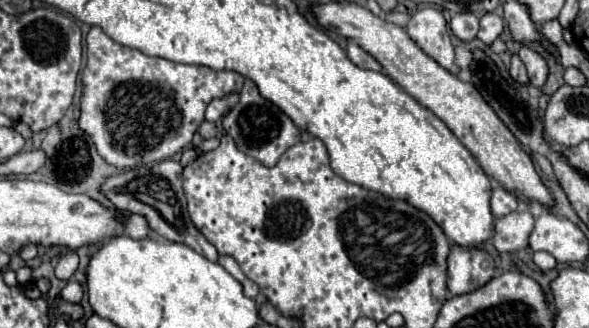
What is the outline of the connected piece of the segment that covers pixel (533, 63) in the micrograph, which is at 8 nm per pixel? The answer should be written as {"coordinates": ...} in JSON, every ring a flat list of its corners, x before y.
{"coordinates":[[522,45,522,49,518,51,522,63,526,65,528,69,528,77,530,77,530,85,534,87,542,87,544,81,546,81,546,75,548,75,548,67,546,67,546,61,542,59,542,55,538,55,536,51,532,51,530,47]]}

